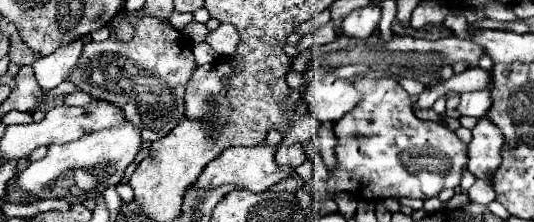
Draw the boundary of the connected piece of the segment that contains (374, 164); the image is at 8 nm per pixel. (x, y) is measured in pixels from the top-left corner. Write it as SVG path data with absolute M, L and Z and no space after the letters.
M359 78L357 88L363 92L363 102L335 122L337 136L337 170L329 180L311 178L307 192L313 200L333 198L335 192L349 192L363 200L379 198L433 198L445 188L457 188L467 160L467 144L443 124L419 120L412 110L409 94L391 78Z

